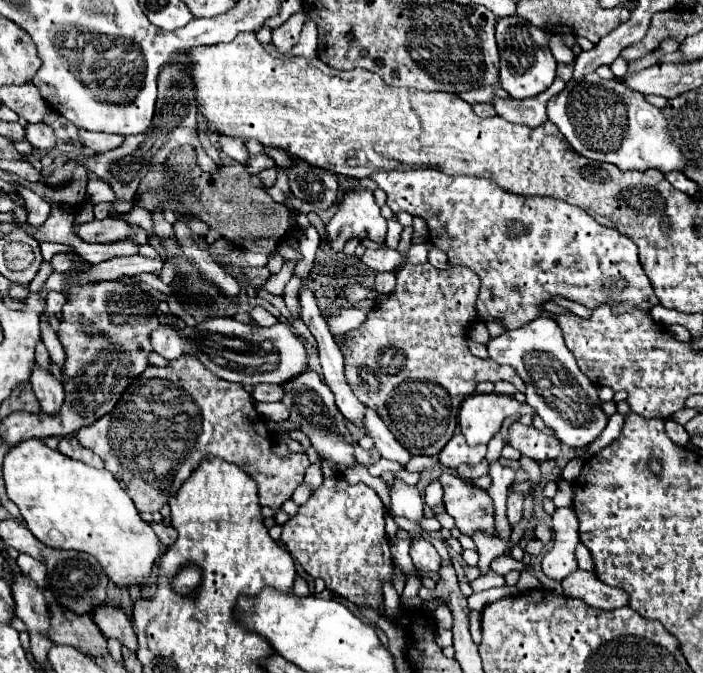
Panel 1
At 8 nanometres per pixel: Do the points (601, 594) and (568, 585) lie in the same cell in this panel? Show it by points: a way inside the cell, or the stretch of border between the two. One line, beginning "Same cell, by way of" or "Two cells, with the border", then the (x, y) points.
Same cell, by way of (597, 589)

